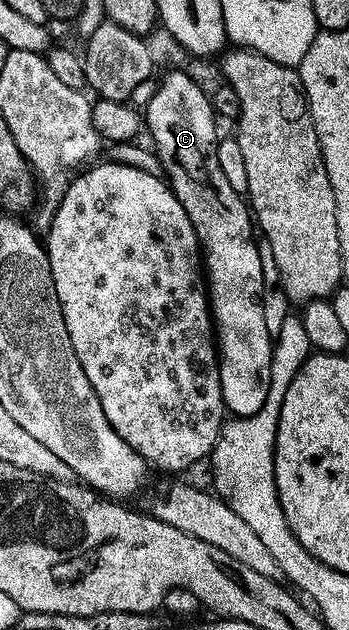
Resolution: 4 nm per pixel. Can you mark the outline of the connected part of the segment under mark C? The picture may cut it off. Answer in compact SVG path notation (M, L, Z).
M185 72L167 73L158 82L153 97L146 102L145 108L143 107L143 124L147 129L147 136L149 132L150 138L153 139L151 148L162 164L162 170L175 198L179 198L183 210L187 210L187 218L191 218L191 226L195 230L197 243L203 253L209 311L213 318L218 345L221 393L226 411L240 418L253 416L261 411L268 394L273 337L267 332L266 323L263 322L261 295L264 292L264 280L258 241L253 238L255 224L242 193L231 190L231 182L227 182L227 178L223 178L223 170L219 170L219 162L215 155L219 139L216 122L218 123L210 93L204 92Z

